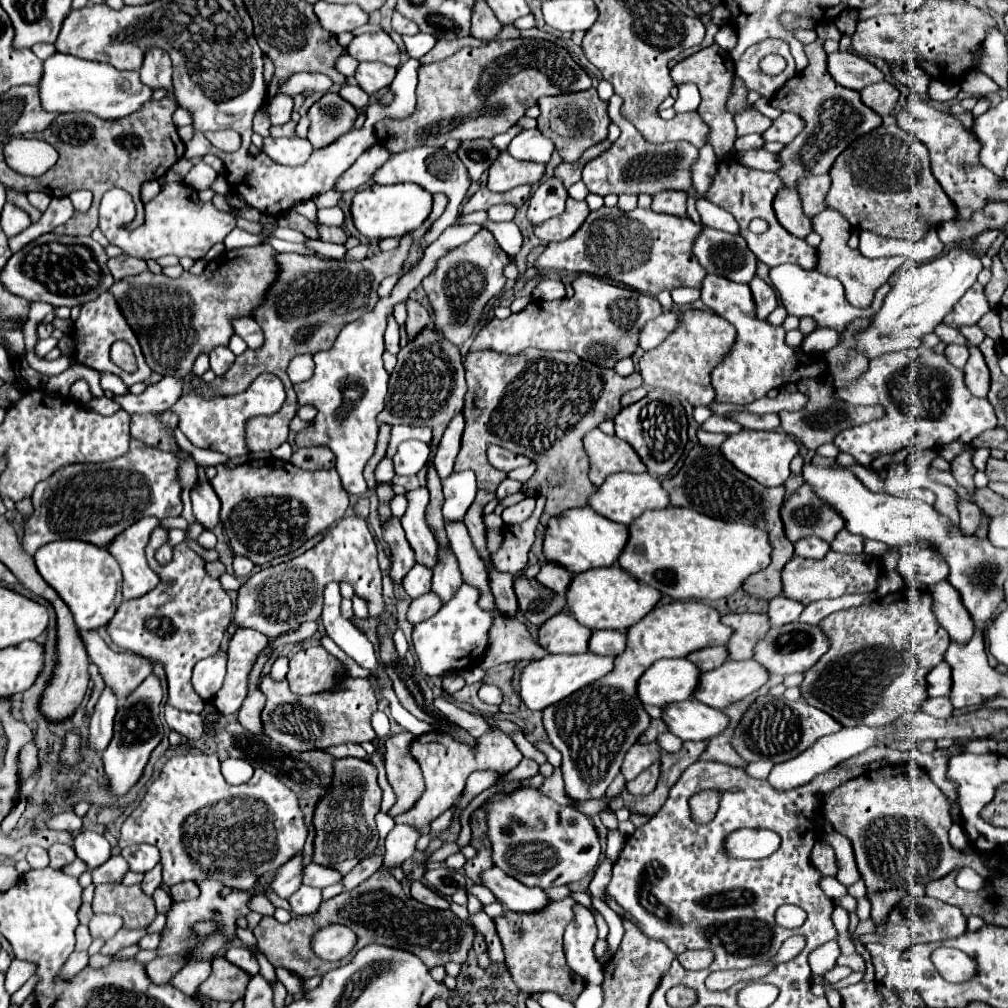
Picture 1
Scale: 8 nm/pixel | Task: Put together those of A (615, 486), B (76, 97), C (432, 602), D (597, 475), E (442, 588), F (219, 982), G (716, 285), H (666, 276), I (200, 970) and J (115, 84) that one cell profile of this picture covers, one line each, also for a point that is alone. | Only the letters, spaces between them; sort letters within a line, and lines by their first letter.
A
B J
C
D
E
F
G
H
I

